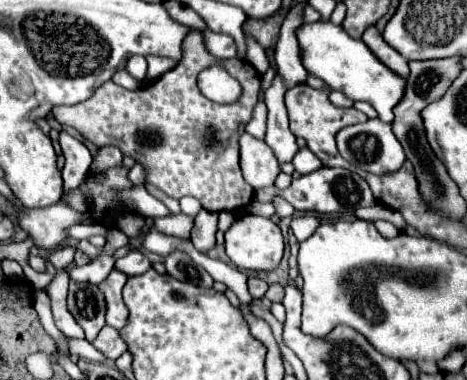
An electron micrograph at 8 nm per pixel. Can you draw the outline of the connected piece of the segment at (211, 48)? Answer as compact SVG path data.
M209 29L201 31L203 35L203 41L205 41L205 49L217 57L217 59L231 59L237 55L237 47L235 47L235 41L223 33L213 33Z

